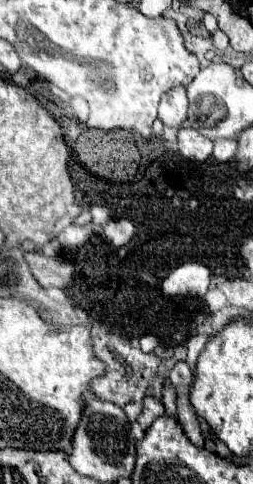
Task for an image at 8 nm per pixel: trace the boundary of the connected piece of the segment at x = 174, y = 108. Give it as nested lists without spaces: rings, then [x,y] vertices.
[[[183,86],[169,90],[159,104],[159,118],[165,126],[181,126],[187,118],[187,94]]]

